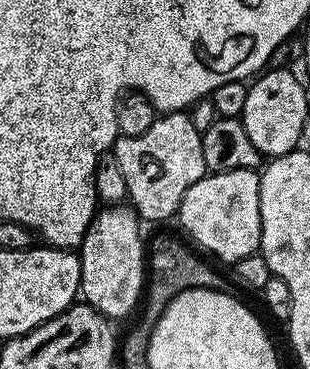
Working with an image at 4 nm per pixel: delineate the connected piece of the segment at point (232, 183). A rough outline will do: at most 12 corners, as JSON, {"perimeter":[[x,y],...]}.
{"perimeter":[[252,169],[210,173],[184,191],[176,221],[227,263],[259,252]]}

